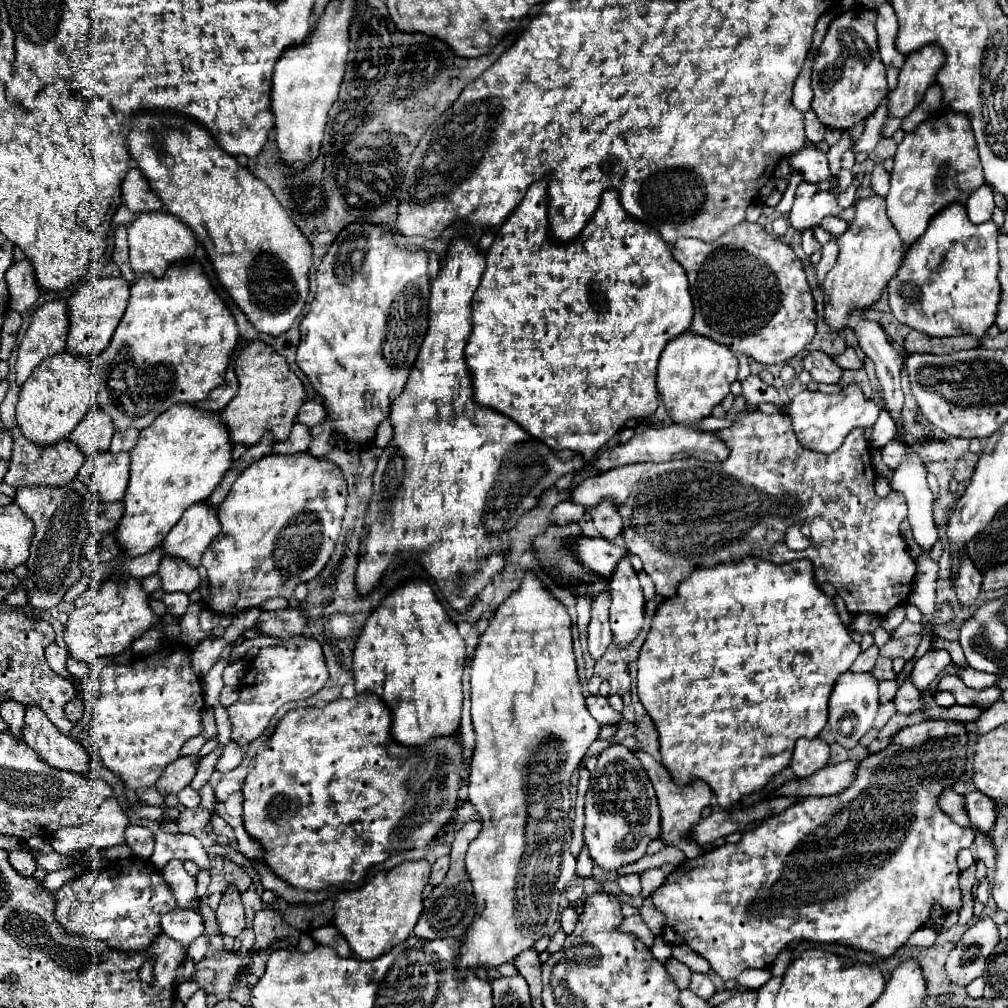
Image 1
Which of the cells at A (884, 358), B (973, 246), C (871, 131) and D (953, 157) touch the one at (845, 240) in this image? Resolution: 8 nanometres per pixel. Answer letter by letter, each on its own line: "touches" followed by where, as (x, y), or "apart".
A: touches (849, 311)
B: touches (896, 272)
C: apart
D: touches (893, 224)

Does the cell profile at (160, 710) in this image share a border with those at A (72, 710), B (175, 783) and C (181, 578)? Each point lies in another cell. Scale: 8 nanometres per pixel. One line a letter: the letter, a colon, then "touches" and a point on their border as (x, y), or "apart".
A: touches (81, 708)
B: touches (165, 769)
C: apart

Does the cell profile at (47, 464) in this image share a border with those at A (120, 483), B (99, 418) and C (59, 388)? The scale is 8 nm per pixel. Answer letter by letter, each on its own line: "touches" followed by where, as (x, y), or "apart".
A: touches (80, 466)
B: touches (77, 445)
C: touches (37, 443)

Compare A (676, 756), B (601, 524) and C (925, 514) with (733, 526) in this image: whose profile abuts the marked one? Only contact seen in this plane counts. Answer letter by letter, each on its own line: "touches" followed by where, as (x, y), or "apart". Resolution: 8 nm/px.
A: touches (743, 557)
B: touches (617, 508)
C: touches (905, 500)

